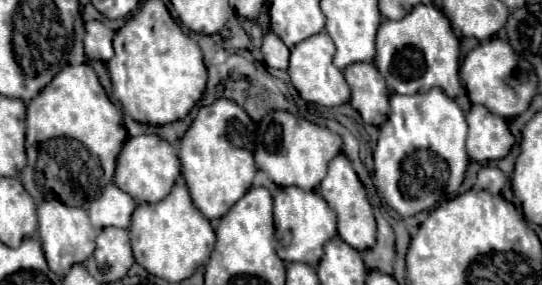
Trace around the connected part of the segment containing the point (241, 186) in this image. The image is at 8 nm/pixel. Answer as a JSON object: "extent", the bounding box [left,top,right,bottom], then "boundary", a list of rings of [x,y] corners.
{"extent":[179,98,257,218],"boundary":[[[219,98],[211,106],[203,106],[189,130],[179,142],[179,160],[181,174],[187,182],[193,206],[205,218],[221,218],[229,208],[251,188],[253,176],[257,172],[253,152],[255,144],[251,144],[251,136],[255,134],[255,122],[247,116],[247,112],[237,106],[233,100]]]}

